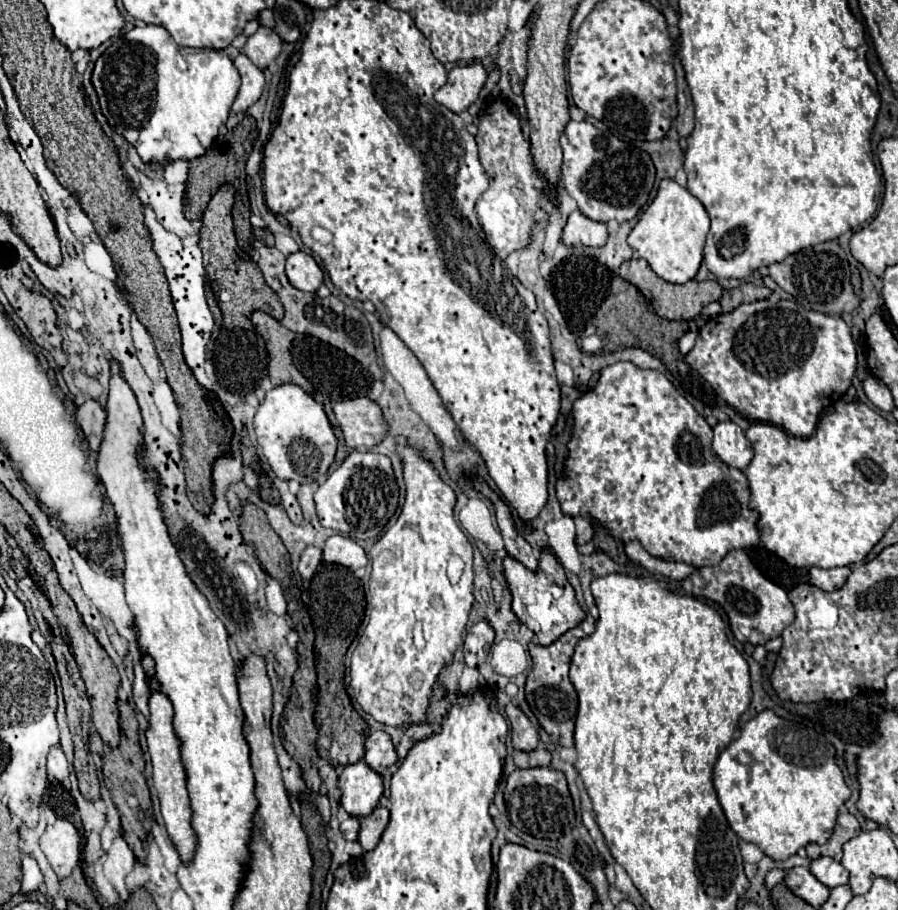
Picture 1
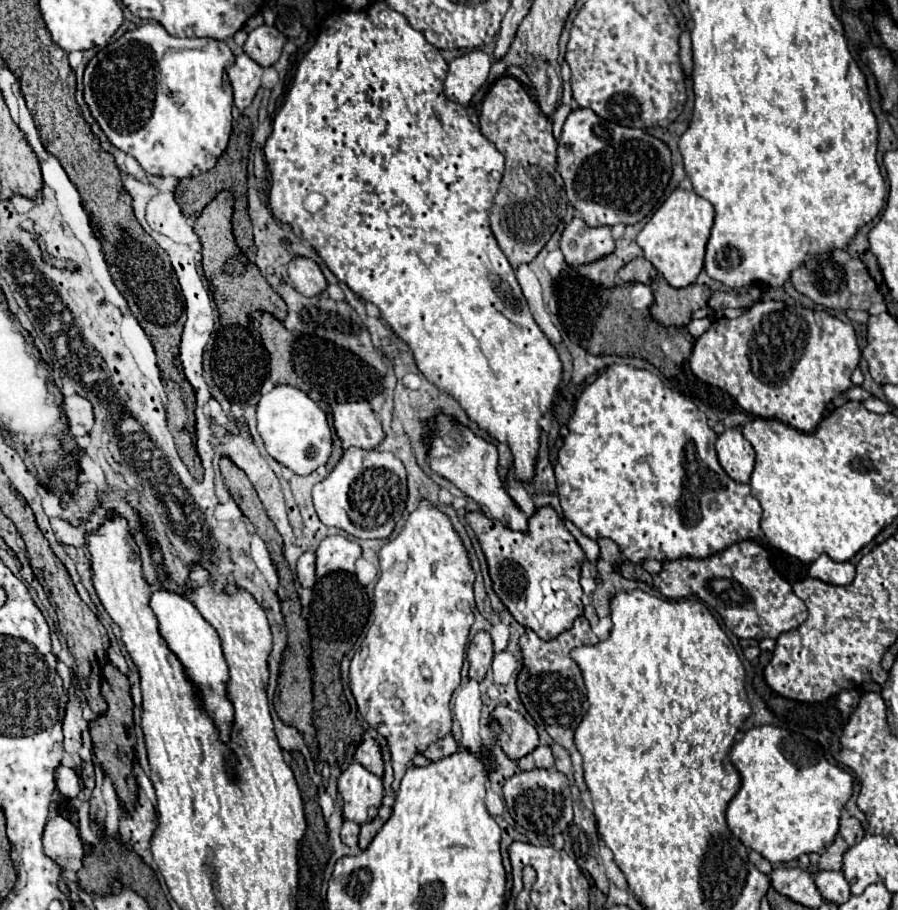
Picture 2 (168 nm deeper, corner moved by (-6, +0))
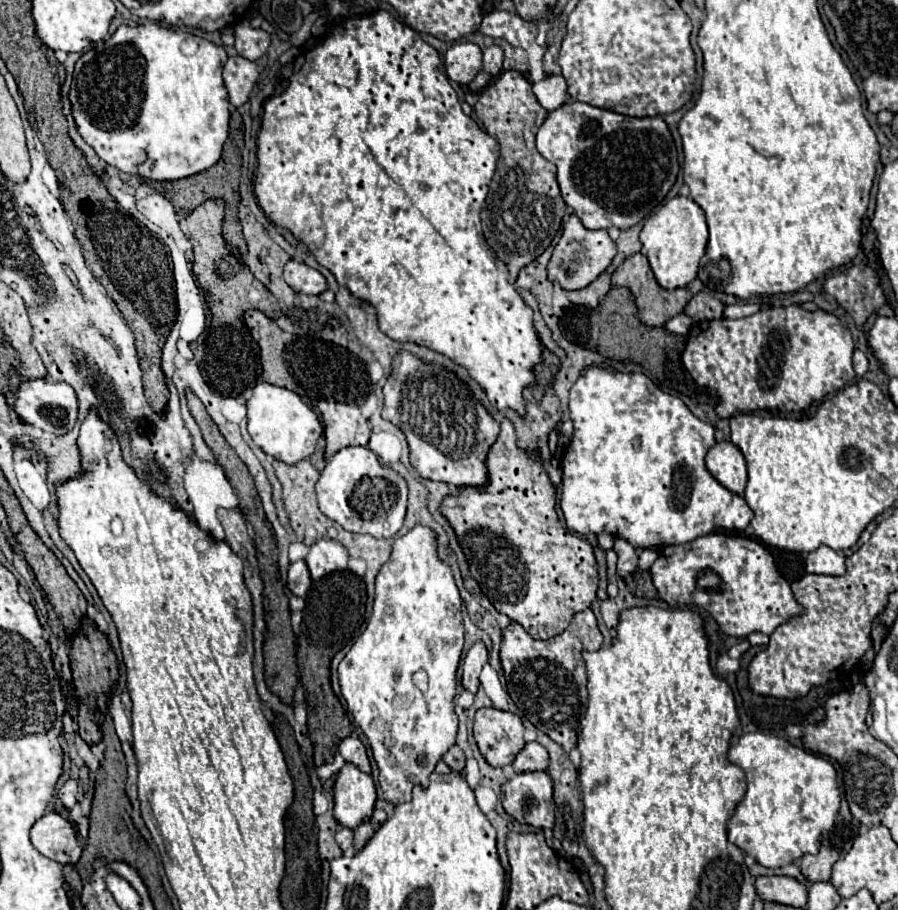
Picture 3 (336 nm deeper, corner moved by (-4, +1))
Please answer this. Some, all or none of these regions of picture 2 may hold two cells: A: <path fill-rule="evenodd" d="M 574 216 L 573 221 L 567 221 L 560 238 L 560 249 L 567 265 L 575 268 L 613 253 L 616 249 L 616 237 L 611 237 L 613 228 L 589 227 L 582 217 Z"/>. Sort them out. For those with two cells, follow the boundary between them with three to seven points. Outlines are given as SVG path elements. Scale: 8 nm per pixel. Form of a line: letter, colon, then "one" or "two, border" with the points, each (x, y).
A: one

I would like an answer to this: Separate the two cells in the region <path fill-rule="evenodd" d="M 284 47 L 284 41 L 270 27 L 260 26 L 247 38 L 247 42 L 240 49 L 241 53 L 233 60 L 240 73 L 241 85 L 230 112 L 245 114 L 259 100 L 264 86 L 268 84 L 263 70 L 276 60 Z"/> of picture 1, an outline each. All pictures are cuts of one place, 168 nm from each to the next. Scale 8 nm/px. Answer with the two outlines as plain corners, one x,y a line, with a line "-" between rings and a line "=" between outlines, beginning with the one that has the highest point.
260,26
247,38
247,42
240,51
247,55
256,67
264,70
273,60
276,60
284,47
284,41
277,35
274,28
=
243,52
235,57
233,63
239,70
241,85
233,104
231,104
230,112
245,114
249,107
259,100
264,86
268,83
265,80
264,71
256,67

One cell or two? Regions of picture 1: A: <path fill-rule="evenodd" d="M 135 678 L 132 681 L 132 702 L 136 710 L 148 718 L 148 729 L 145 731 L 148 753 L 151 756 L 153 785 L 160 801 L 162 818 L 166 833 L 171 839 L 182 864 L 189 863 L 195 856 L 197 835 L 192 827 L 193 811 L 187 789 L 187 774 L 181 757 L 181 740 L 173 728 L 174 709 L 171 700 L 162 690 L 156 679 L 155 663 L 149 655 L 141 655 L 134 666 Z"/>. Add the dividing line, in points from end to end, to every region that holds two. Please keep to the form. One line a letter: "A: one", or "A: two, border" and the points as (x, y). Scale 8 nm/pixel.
A: two, border (139, 660), (147, 677), (149, 688), (147, 701), (149, 717)

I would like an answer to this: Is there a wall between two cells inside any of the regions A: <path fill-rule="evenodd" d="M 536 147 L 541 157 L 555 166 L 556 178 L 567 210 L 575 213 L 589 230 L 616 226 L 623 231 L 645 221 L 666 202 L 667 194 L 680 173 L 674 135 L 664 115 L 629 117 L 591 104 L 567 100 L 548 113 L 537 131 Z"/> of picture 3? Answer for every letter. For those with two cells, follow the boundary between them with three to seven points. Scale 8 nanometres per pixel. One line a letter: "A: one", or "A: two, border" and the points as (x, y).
A: one

